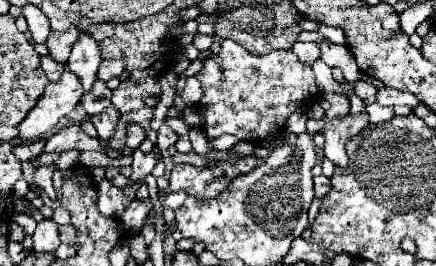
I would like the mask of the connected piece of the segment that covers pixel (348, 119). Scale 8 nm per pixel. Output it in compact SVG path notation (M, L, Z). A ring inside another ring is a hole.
M367 111L353 115L347 113L343 117L337 117L333 121L327 121L323 129L319 131L325 137L325 157L333 161L339 167L347 167L347 155L345 155L345 143L357 135L365 125L369 123Z

